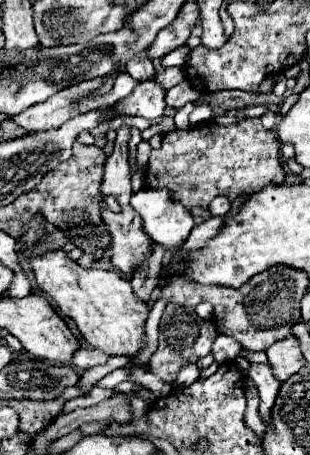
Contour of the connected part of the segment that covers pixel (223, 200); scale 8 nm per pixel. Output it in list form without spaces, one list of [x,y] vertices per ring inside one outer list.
[[[223,195],[215,197],[211,201],[211,205],[209,205],[209,213],[211,215],[225,215],[229,209],[231,209],[231,201],[227,197],[223,197]]]

